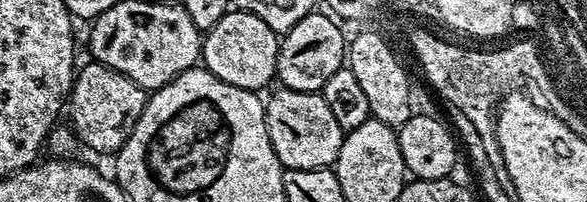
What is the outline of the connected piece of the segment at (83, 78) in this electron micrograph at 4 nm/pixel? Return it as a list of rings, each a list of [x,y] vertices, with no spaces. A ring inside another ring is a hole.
[[[94,60],[88,63],[88,66],[78,67],[65,102],[65,114],[71,117],[70,129],[82,145],[84,142],[89,149],[111,156],[123,147],[133,132],[149,94],[133,80],[129,80],[129,76],[110,70],[108,66]]]

